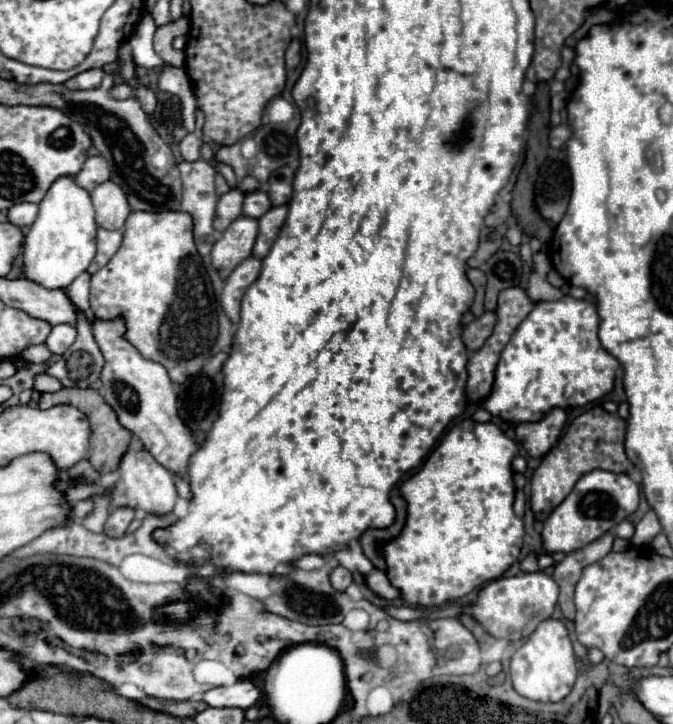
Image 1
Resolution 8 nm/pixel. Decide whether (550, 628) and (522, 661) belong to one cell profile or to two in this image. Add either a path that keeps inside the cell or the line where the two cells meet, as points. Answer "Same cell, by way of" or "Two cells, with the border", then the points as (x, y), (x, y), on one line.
Same cell, by way of (548, 656), (523, 684)

